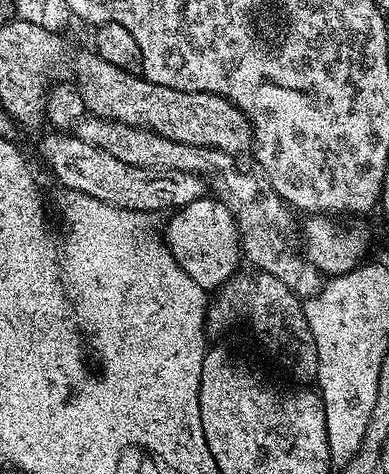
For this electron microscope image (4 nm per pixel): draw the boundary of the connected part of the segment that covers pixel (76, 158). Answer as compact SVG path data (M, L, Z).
M52 132L44 138L44 158L56 178L67 191L89 194L102 200L107 206L117 206L123 210L162 210L166 206L179 208L205 197L206 182L199 173L190 170L147 170L145 167L131 166L110 156L94 144L88 144L75 132Z

